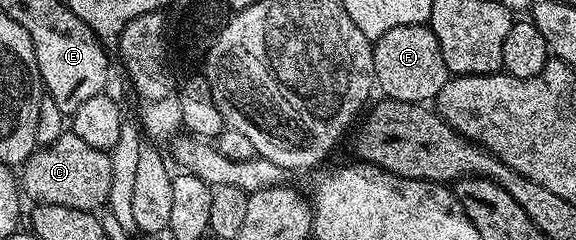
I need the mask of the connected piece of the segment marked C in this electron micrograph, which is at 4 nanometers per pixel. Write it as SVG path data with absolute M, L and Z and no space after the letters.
M65 132L58 140L54 140L49 146L41 146L35 154L29 156L28 161L23 163L22 171L18 178L19 185L23 193L28 194L36 204L62 204L66 208L75 210L99 211L99 206L103 207L110 196L110 184L112 183L112 156L107 150L90 148L90 144L78 140L78 136L71 132Z

